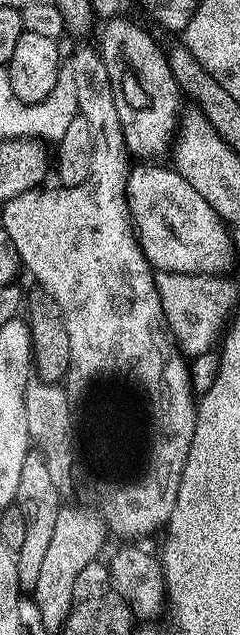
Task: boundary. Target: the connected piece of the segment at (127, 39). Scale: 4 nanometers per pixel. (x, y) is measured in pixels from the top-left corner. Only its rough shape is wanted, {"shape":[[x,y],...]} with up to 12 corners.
{"shape":[[104,23],[99,53],[126,151],[157,160],[181,94],[139,23]]}

